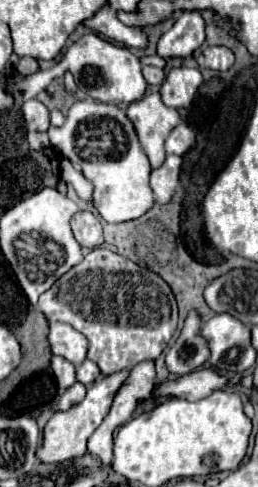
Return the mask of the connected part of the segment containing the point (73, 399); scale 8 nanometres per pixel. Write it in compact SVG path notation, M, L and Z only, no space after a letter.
M75 382L71 388L67 388L55 402L57 402L57 410L69 410L71 406L79 404L85 398L87 388L81 382Z

